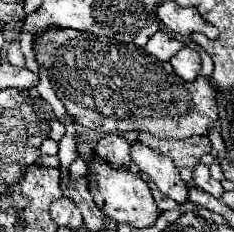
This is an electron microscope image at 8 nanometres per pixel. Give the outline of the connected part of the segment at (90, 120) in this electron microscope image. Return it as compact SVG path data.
M51 28L33 42L33 50L37 64L47 68L53 90L65 104L65 110L75 118L77 124L85 128L97 132L145 130L157 138L189 138L195 134L207 134L217 120L217 104L211 78L199 76L193 82L185 82L173 72L169 62L161 62L155 56L149 56L135 44L123 44L113 38L93 36L79 30Z

